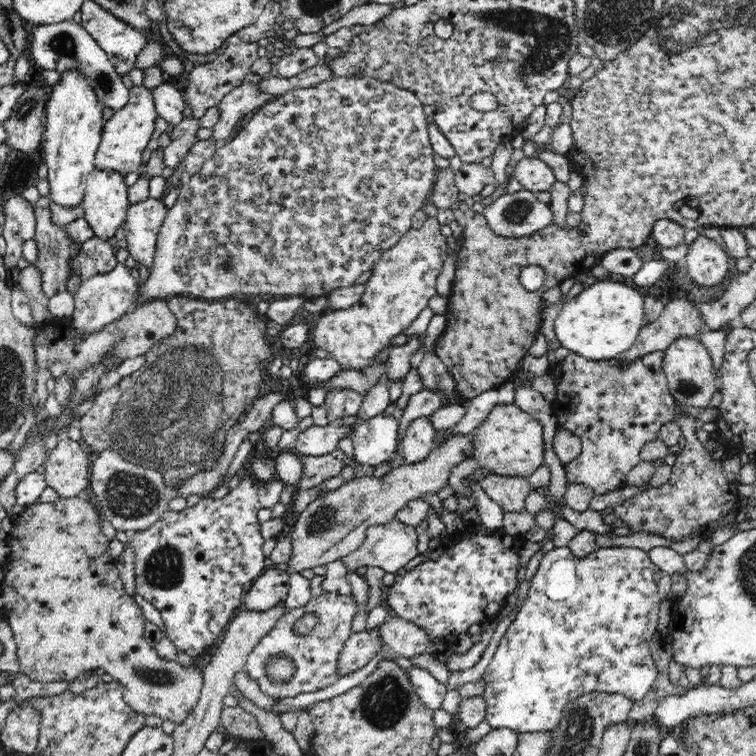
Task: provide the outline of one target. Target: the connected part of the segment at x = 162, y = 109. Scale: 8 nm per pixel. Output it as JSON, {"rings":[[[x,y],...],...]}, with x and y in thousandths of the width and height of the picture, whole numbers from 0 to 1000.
{"rings":[[[218,103],[216,108],[201,118],[204,139],[209,153],[214,155],[226,167],[235,164],[242,156],[243,132],[239,111],[231,106]]]}

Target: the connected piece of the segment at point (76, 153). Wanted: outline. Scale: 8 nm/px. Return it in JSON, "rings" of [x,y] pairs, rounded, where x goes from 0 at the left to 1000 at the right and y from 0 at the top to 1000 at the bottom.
{"rings":[[[102,93],[79,98],[77,108],[65,116],[60,143],[60,173],[56,196],[61,204],[62,239],[66,245],[63,261],[79,272],[101,272],[110,267],[114,239],[126,224],[124,209],[135,185],[138,136],[130,131],[124,115]]]}

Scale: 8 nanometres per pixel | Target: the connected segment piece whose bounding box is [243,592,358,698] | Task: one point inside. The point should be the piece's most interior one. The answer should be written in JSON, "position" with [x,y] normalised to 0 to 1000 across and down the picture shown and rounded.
{"position":[417,868]}

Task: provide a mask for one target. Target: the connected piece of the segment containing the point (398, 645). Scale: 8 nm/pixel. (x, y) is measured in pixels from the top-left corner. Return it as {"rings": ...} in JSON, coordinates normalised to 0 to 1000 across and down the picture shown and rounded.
{"rings":[[[515,813],[499,831],[505,851],[525,869],[556,868],[569,852],[566,837],[561,832],[526,815]]]}

